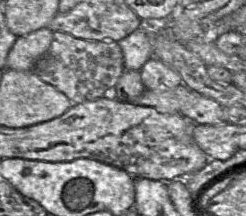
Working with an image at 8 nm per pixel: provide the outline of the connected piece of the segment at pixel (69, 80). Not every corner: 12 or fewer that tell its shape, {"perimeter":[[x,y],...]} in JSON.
{"perimeter":[[53,31],[32,69],[72,104],[109,95],[117,42]]}

